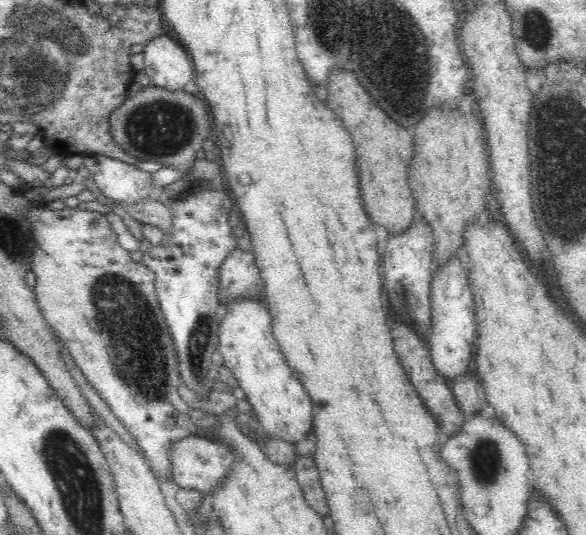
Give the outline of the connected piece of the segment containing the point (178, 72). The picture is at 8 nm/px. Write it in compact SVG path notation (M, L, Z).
M160 34L145 43L143 49L144 67L151 85L166 90L191 88L194 82L193 62L184 46L168 35Z

